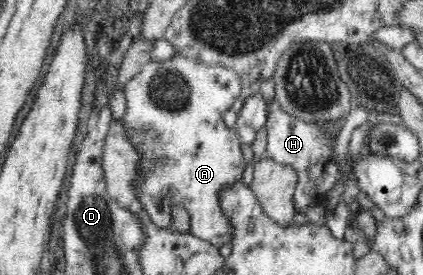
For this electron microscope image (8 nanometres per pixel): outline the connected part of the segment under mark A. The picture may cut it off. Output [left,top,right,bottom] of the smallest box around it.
[124,54,247,247]

